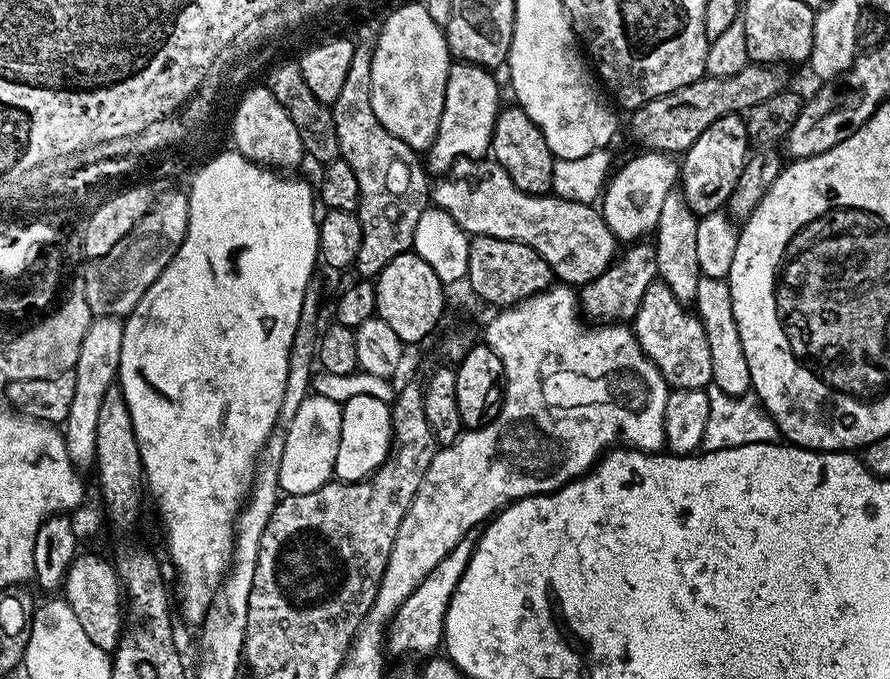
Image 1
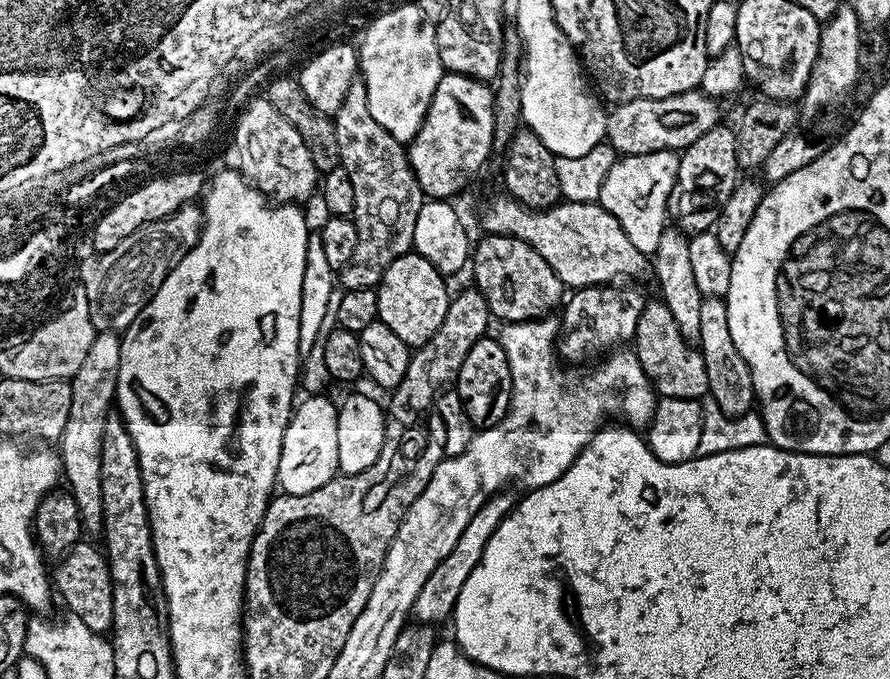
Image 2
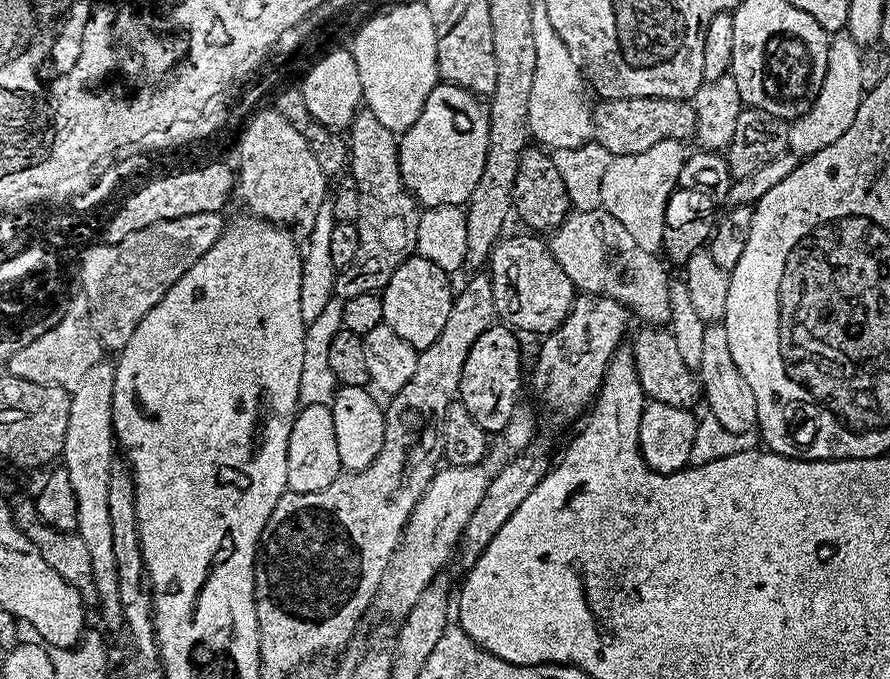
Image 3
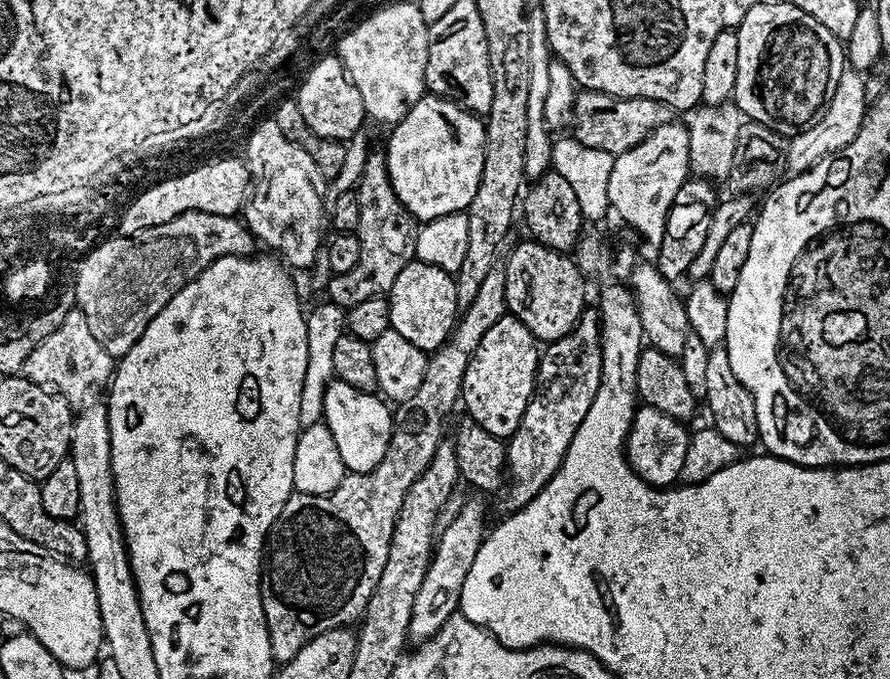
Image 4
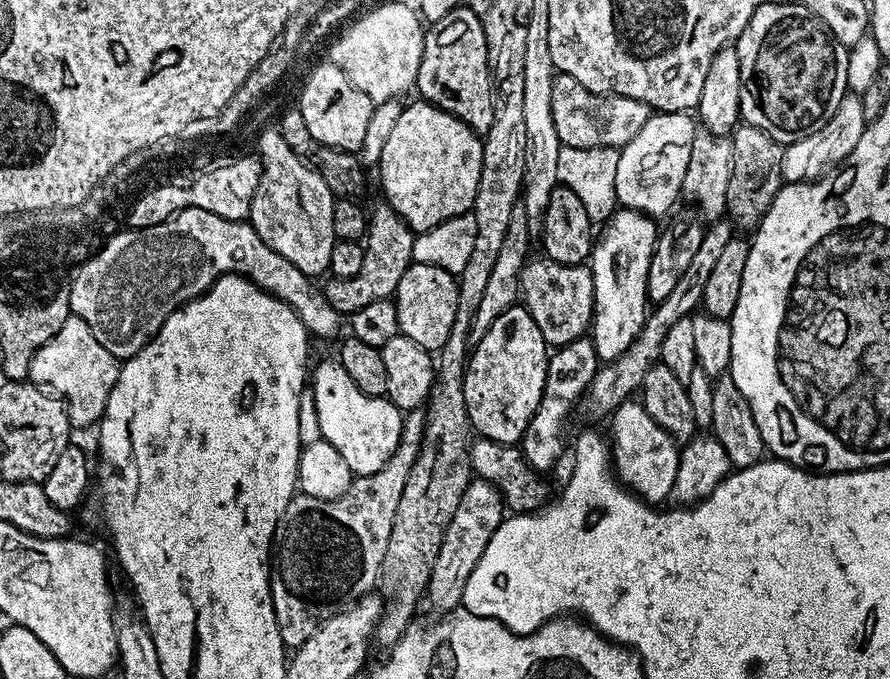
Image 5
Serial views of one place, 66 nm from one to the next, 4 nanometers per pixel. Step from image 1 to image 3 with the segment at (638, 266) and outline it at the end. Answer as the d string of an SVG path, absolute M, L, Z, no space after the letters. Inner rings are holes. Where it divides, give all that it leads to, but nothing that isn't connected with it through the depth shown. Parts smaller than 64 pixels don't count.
M585 292L577 295L562 326L541 339L544 341L536 356L536 370L530 374L530 388L532 384L541 406L548 411L554 423L570 423L595 401L610 358L621 347L623 340L620 339L628 328L628 318L629 310L614 298Z

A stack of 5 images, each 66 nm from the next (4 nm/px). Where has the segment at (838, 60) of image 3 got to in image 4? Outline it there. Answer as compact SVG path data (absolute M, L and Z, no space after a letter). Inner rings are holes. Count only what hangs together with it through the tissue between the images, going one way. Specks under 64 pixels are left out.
M846 68L841 74L838 86L828 101L828 107L805 129L801 129L789 139L787 162L785 167L789 173L796 175L810 169L822 157L840 152L857 137L858 130L864 121L868 109L865 98L864 76L856 70Z

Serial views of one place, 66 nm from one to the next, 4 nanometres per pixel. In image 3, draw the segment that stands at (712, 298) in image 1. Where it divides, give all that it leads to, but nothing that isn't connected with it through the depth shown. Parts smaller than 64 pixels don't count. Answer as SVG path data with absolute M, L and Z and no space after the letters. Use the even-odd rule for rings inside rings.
M712 322L706 327L698 375L703 403L708 403L707 411L714 418L718 418L718 422L722 422L726 430L742 434L757 427L758 402L754 402L754 390L750 390L750 382L742 378L738 365L734 363L734 354L730 354L730 338L726 338L723 323Z

